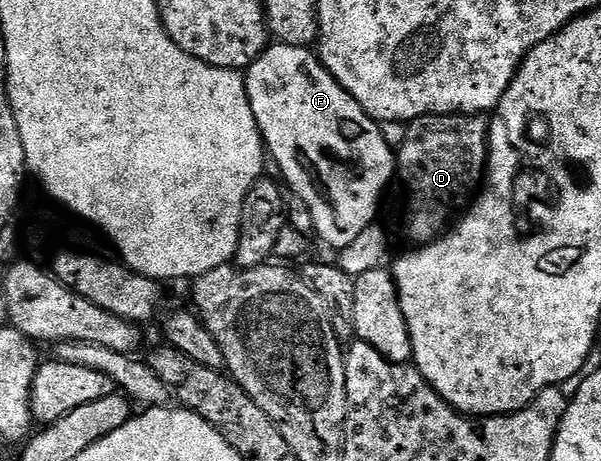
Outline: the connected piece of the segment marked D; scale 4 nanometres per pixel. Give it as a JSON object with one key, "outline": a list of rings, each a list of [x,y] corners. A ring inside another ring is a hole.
{"outline":[[[424,115],[407,124],[408,136],[398,149],[396,171],[398,183],[400,179],[404,186],[400,215],[404,218],[404,235],[412,242],[409,244],[423,245],[437,238],[461,210],[459,199],[467,200],[481,186],[488,166],[488,124],[483,115]]]}

